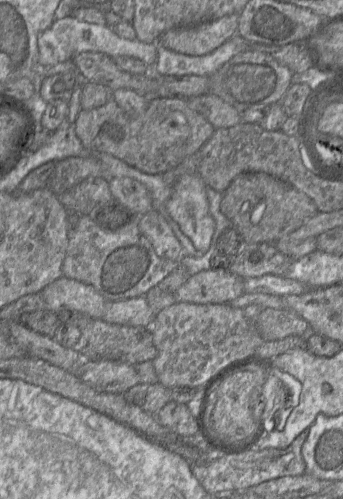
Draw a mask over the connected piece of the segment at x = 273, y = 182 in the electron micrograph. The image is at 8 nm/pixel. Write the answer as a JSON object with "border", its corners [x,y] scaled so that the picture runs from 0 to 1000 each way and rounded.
{"border":[[[706,347],[647,385],[647,427],[711,477],[717,489],[808,485],[857,465],[930,423],[886,385],[793,351]]]}

